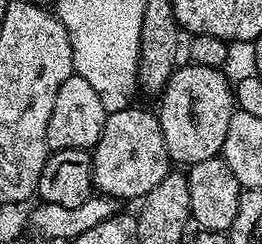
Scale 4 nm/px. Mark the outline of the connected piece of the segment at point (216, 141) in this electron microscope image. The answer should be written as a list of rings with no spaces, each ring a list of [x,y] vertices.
[[[191,62],[185,65],[177,67],[160,93],[158,115],[169,161],[191,166],[221,155],[234,111],[234,88],[221,69]]]

